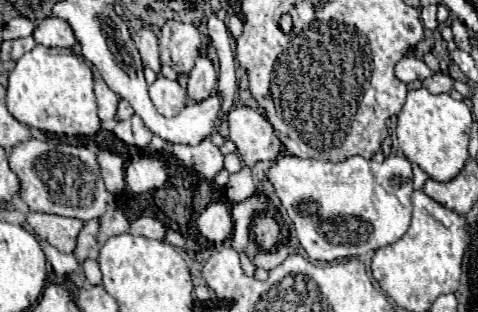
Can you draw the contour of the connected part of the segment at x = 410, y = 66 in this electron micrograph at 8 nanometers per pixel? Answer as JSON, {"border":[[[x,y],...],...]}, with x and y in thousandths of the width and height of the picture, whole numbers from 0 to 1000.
{"border":[[[845,179],[828,218],[824,218],[824,237],[833,256],[841,256],[845,269],[858,269],[866,256],[887,256],[895,250],[900,237],[908,237],[883,192],[866,186],[866,179]]]}

